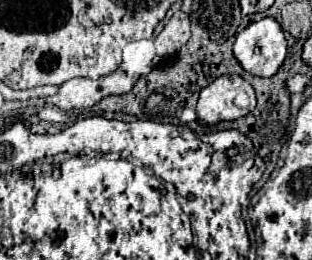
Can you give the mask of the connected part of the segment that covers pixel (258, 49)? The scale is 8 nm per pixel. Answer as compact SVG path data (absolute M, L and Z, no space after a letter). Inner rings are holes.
M264 17L240 31L234 41L234 57L248 73L272 77L286 57L286 39L276 19Z

